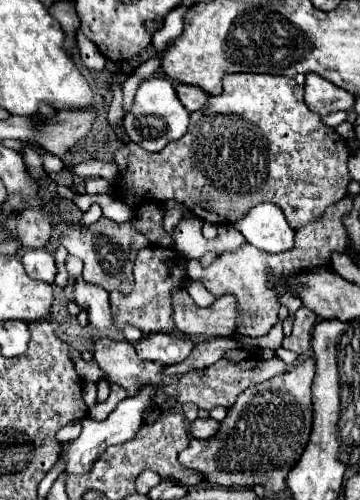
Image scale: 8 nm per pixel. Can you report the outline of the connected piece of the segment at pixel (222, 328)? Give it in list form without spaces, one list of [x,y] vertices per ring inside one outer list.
[[[180,288],[172,294],[174,306],[174,326],[176,332],[186,336],[232,336],[236,328],[236,310],[238,304],[232,296],[218,298],[210,308],[198,308],[190,294]]]

